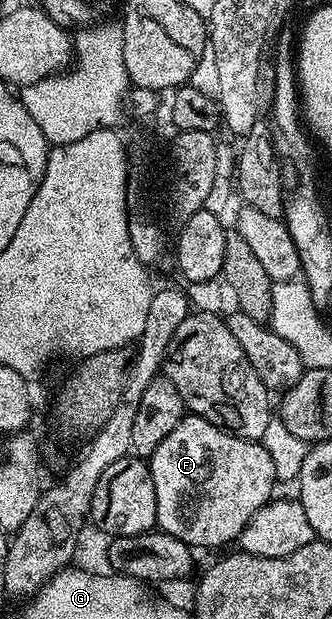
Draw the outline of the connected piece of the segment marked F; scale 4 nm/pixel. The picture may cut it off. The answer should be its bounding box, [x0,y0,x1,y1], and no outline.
[149,414,277,550]

